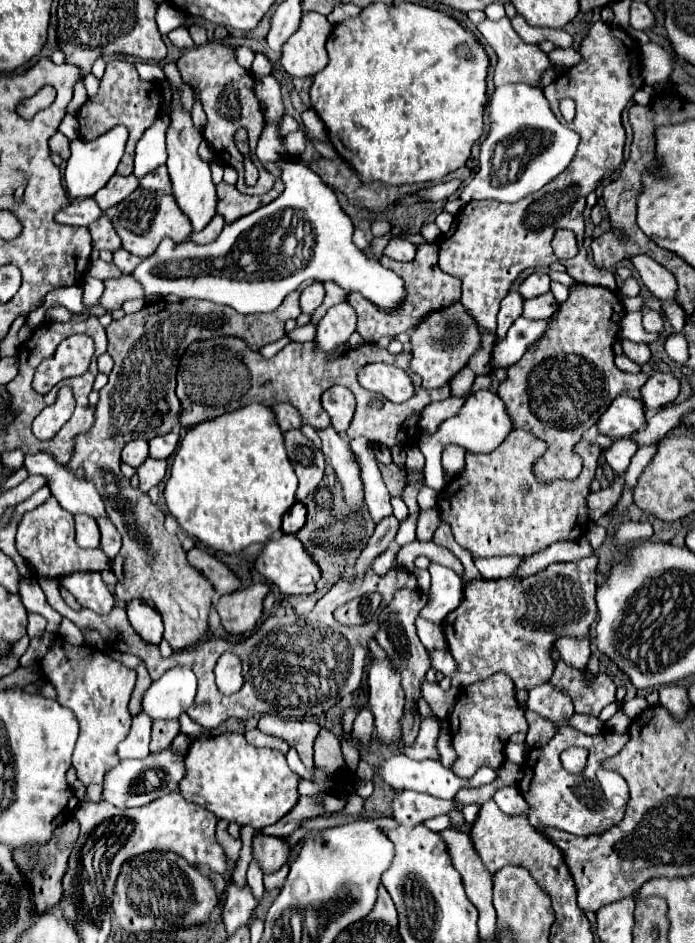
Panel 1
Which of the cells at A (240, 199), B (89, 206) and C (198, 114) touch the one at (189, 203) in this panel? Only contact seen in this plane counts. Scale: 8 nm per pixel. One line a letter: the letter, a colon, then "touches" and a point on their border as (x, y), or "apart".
A: touches (217, 198)
B: apart
C: touches (194, 125)

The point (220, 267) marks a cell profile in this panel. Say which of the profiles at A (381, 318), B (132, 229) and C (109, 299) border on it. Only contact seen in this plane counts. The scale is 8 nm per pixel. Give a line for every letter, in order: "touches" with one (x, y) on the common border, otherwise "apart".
A: touches (374, 303)
B: touches (161, 241)
C: touches (139, 284)

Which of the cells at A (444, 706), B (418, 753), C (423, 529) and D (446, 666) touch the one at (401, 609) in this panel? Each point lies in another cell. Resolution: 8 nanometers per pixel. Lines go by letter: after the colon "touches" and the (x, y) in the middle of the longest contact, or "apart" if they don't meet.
A: touches (421, 690)
B: touches (416, 736)
C: apart
D: touches (430, 658)

